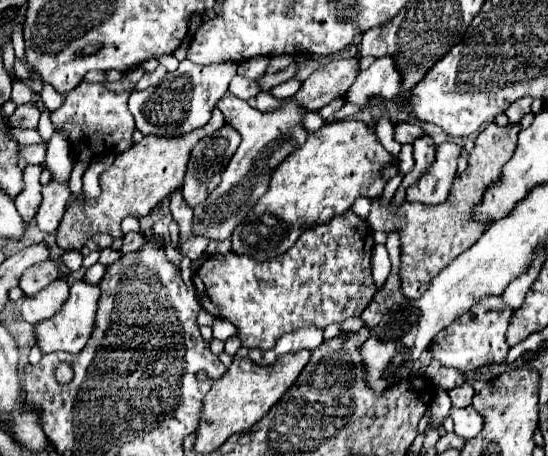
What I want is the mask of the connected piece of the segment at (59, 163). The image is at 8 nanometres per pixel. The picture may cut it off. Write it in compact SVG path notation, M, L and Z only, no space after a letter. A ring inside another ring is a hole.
M56 130L46 146L48 146L46 166L52 170L52 178L56 180L60 176L62 182L68 182L72 166L74 166L72 148L70 148L68 140L64 140L64 136L60 136L60 132Z

